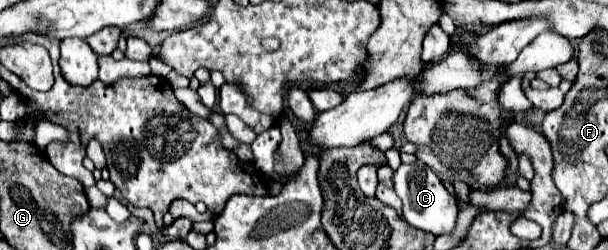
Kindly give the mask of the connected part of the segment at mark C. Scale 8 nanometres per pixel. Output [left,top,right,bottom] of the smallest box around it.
[394,162,458,234]

